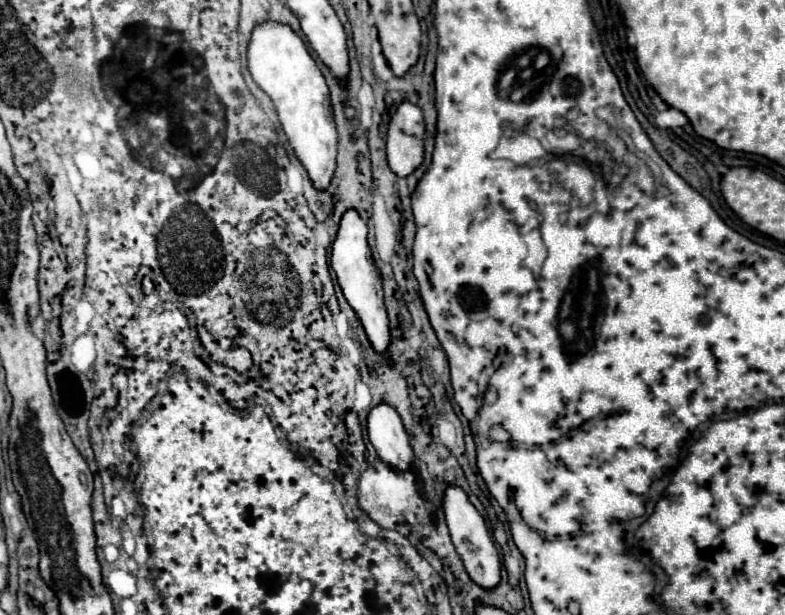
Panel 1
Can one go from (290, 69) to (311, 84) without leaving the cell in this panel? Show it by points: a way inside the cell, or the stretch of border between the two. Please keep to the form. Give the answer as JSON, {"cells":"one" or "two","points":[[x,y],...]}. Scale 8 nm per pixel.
{"cells":"one","points":[[303,74]]}

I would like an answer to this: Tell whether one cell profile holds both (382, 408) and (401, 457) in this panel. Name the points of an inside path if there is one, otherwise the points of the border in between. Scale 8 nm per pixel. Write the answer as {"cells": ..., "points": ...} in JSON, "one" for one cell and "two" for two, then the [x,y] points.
{"cells":"one","points":[[395,443],[403,455]]}

